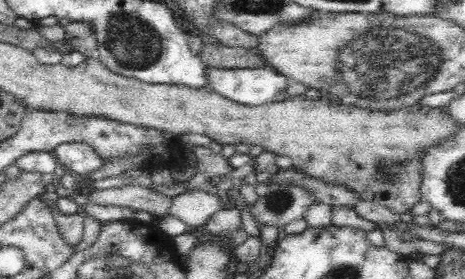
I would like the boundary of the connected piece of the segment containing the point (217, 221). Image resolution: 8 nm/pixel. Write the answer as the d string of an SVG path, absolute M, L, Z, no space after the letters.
M221 209L214 213L202 232L227 235L233 248L247 239L248 233L243 228L241 212L235 209Z

